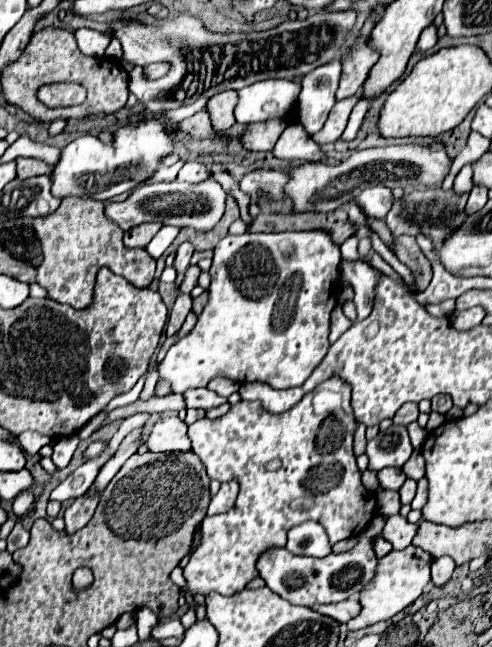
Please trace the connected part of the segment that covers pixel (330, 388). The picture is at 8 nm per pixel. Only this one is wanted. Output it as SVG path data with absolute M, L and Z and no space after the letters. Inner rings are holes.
M331 377L285 413L273 415L261 409L257 401L241 401L219 419L199 419L189 425L187 433L191 449L199 455L210 479L229 481L237 477L241 489L235 505L225 515L203 519L203 539L183 569L187 589L181 589L181 595L209 595L211 591L235 595L243 591L251 579L259 577L257 559L261 553L271 547L285 547L287 531L305 521L321 523L331 545L365 531L377 513L377 499L361 483L361 471L353 453L353 433L357 421L349 409L349 399L349 385L345 385L339 377Z

